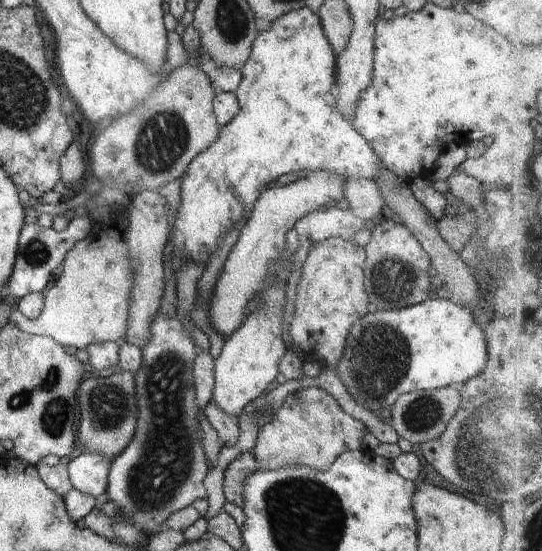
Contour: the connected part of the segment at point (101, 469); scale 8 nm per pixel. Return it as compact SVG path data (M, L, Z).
M83 453L67 464L73 487L95 498L106 491L108 470L110 459L98 454Z

